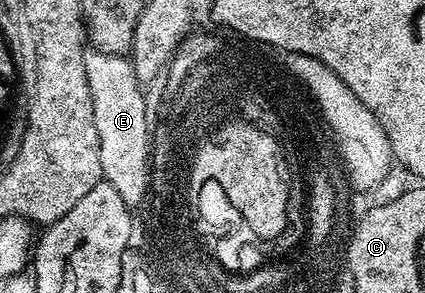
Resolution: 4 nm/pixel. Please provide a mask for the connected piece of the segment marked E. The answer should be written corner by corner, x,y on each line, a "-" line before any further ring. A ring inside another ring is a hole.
94,49
85,53
86,80
94,100
94,124
100,137
103,181
110,183
130,208
149,197
150,126
148,106
136,79
136,70
122,54
103,54

